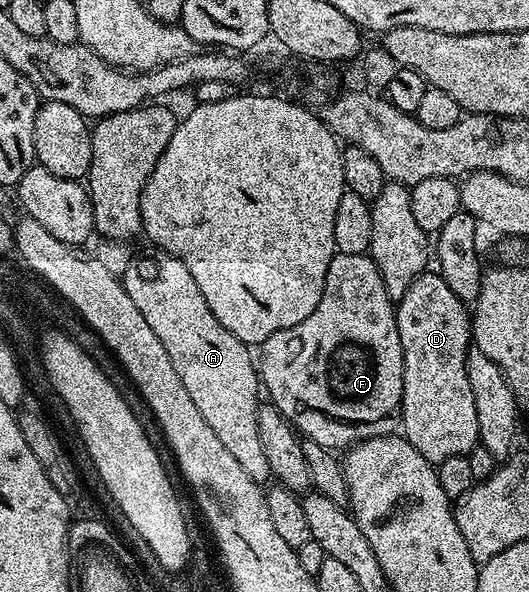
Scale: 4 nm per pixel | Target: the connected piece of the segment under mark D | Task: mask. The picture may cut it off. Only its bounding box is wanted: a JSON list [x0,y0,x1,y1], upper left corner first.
[395,270,480,466]

